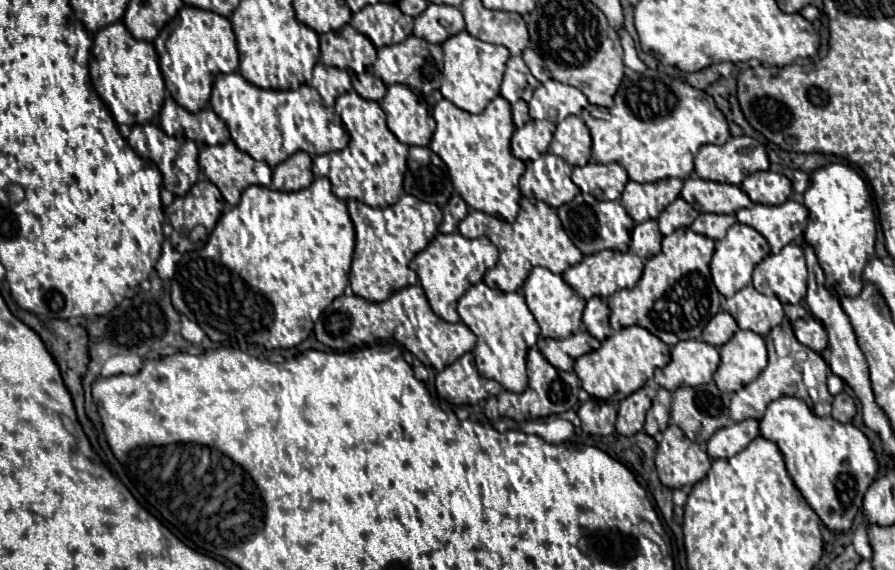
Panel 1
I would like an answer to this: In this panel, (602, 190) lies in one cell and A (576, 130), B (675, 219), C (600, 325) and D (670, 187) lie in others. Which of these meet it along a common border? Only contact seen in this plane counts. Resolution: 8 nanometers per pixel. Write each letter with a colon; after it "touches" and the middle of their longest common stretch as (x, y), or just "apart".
A: touches (580, 165)
B: apart
C: apart
D: touches (623, 189)

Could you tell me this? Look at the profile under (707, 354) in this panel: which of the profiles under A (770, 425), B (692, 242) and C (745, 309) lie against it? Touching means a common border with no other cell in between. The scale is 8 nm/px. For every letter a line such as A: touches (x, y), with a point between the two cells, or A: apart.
A: apart
B: touches (686, 339)
C: apart

